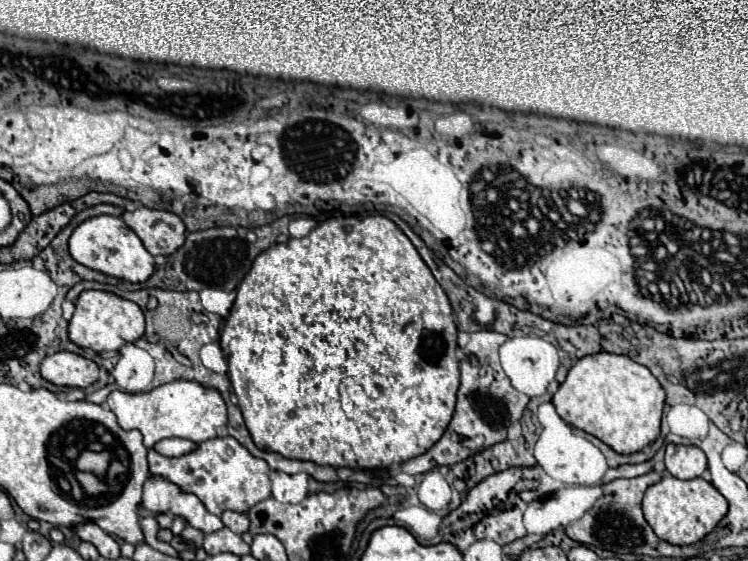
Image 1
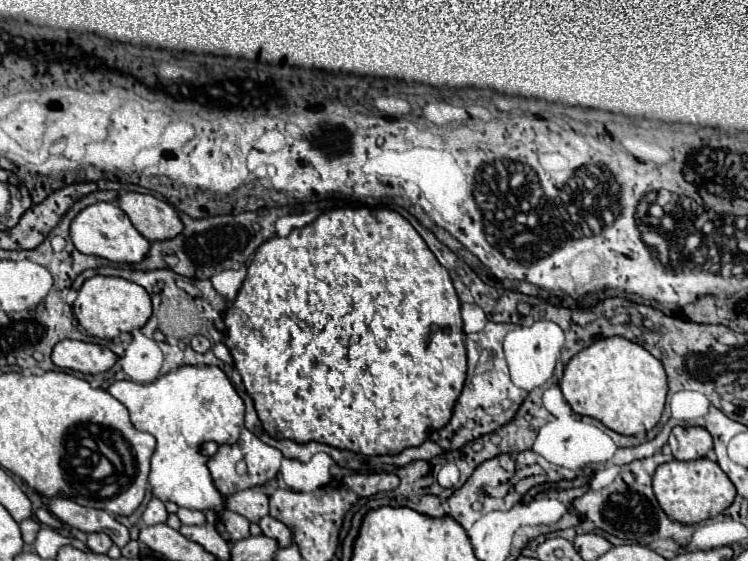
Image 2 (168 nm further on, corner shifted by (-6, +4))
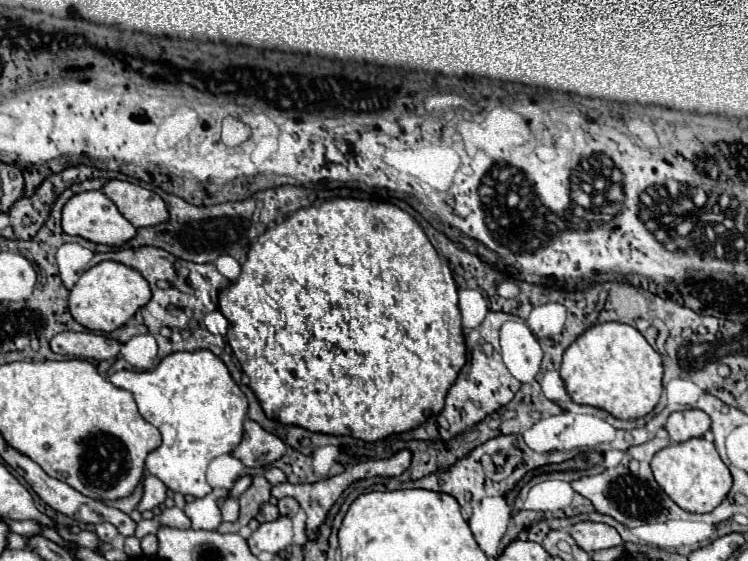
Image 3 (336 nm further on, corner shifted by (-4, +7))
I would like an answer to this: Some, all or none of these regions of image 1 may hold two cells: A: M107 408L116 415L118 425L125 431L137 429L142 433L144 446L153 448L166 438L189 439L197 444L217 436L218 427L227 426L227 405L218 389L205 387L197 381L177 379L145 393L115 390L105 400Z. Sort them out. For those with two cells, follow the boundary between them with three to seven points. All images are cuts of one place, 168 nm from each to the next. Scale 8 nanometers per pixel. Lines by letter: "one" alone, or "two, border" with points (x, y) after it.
A: one

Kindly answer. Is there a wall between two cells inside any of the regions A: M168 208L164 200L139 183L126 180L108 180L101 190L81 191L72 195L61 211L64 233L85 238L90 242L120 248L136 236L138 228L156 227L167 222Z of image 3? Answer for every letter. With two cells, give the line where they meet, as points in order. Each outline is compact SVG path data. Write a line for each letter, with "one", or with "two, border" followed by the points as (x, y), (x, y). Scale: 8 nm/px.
A: two, border (101, 190), (115, 207), (137, 228)

